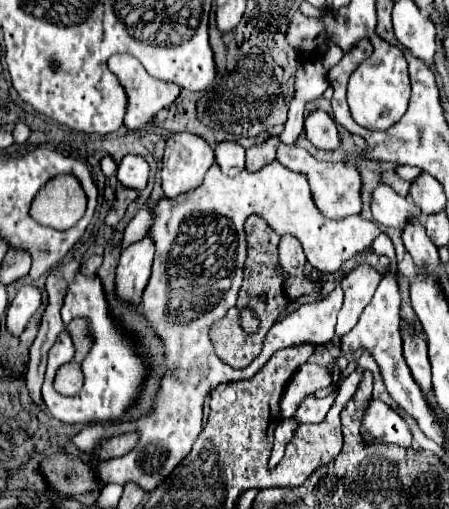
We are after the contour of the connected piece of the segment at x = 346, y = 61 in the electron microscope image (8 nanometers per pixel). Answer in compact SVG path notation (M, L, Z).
M360 39L342 59L328 71L328 81L334 87L332 107L348 107L346 103L346 83L354 69L372 53L370 39Z

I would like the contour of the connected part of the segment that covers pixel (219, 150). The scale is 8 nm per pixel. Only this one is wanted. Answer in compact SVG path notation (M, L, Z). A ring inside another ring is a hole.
M220 141L220 143L216 143L214 151L216 151L216 163L220 165L224 175L234 177L236 173L240 173L244 169L246 149L240 143L236 143L236 141Z

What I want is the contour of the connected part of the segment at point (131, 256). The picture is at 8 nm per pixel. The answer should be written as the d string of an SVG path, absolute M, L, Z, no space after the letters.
M144 235L140 241L122 249L120 265L116 269L116 295L122 301L136 303L146 289L150 279L150 269L154 261L156 245L154 239Z

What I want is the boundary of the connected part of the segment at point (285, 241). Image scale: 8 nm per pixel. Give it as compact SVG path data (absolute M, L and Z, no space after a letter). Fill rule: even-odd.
M284 235L280 241L280 265L286 273L284 289L292 297L300 297L308 293L306 281L304 281L304 263L306 263L306 257L300 241L294 235Z

